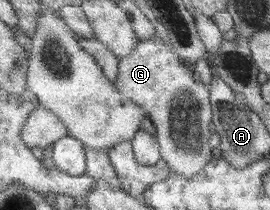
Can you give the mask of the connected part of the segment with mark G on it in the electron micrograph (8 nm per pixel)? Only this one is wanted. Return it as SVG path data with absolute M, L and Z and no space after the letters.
M142 38L137 41L128 57L119 58L114 87L146 112L155 127L160 159L177 176L189 179L212 158L207 128L210 122L208 86L194 80L193 71L183 65L169 43Z

